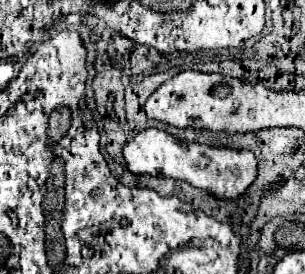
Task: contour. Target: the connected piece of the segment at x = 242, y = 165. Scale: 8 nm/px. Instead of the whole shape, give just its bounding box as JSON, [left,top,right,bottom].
[124,129,256,201]

